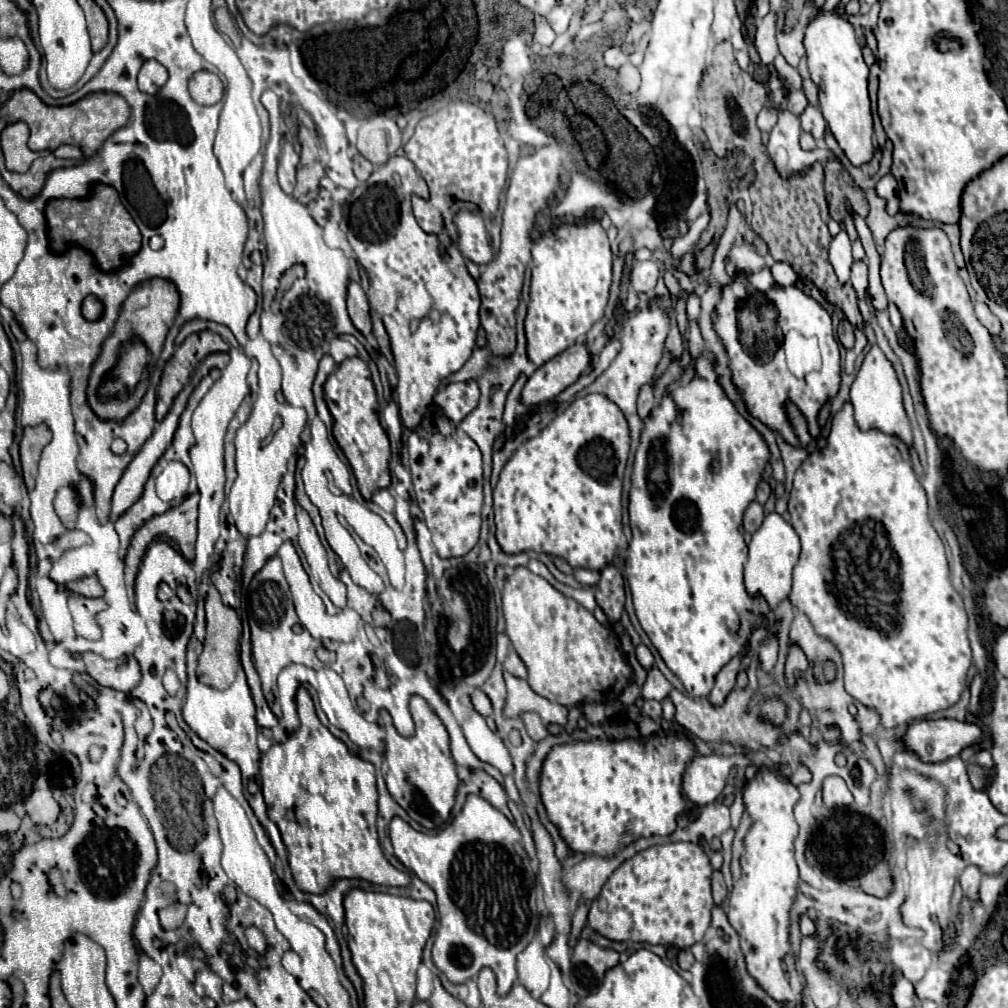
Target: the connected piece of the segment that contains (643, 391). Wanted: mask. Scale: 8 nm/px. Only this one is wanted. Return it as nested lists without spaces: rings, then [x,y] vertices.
[[[643,385],[639,389],[639,397],[637,397],[637,413],[641,419],[645,419],[653,409],[653,387],[651,385]]]

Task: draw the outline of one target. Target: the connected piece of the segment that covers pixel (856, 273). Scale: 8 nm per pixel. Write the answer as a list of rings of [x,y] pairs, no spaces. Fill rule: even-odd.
[[[853,261],[851,267],[851,283],[861,299],[867,297],[867,265],[865,261]]]

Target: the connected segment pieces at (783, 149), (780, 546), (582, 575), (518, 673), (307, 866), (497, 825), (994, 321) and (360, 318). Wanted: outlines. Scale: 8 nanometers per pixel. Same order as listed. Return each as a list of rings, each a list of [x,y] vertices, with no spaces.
[[[783,111],[769,135],[769,145],[767,145],[767,153],[779,177],[783,179],[797,173],[803,175],[815,161],[823,159],[817,151],[803,151],[799,145],[799,135],[801,135],[801,125],[797,115],[793,115],[791,111]]]
[[[769,513],[749,543],[749,561],[745,563],[747,591],[751,595],[763,595],[775,609],[791,591],[791,571],[799,559],[799,549],[801,545],[795,529],[779,513]]]
[[[576,569],[574,570],[574,577],[582,585],[594,586],[600,579],[600,573],[589,569]]]
[[[511,649],[511,653],[507,655],[507,659],[505,659],[503,667],[505,667],[511,675],[515,675],[515,677],[521,677],[521,679],[525,679],[525,677],[527,677],[527,669],[525,669],[525,665],[523,665],[521,657],[519,657],[513,649]]]
[[[305,687],[297,691],[297,715],[299,727],[283,743],[273,743],[269,751],[261,753],[261,781],[263,795],[267,803],[269,819],[277,823],[283,843],[289,853],[289,867],[293,879],[301,891],[323,893],[327,885],[337,877],[359,877],[377,885],[407,885],[409,875],[395,869],[385,857],[377,841],[377,785],[375,785],[375,767],[353,755],[347,745],[337,739],[315,715],[311,695]]]
[[[467,795],[461,813],[441,831],[415,831],[401,817],[393,817],[389,825],[389,837],[395,857],[421,881],[425,881],[437,895],[439,929],[433,943],[433,963],[437,969],[441,969],[451,983],[465,983],[473,979],[483,967],[491,967],[497,975],[499,995],[507,995],[517,981],[515,957],[531,943],[539,925],[535,903],[535,873],[531,869],[529,857],[523,851],[521,833],[517,827],[483,797]]]
[[[975,303],[975,315],[977,319],[989,329],[989,333],[1001,333],[1001,323],[999,319],[991,313],[991,309],[985,305],[985,303]]]
[[[351,281],[347,285],[347,311],[353,321],[353,325],[367,337],[371,335],[371,315],[369,315],[369,303],[365,297],[365,291],[359,283]]]

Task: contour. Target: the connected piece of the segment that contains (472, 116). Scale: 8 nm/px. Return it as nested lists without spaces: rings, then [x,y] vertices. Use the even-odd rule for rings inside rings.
[[[451,103],[419,121],[413,137],[405,145],[405,155],[415,163],[431,191],[431,199],[427,201],[413,197],[413,213],[423,231],[439,235],[443,247],[451,239],[457,239],[453,225],[455,209],[447,207],[447,197],[471,203],[465,207],[473,207],[473,211],[485,217],[497,213],[499,195],[507,179],[507,149],[491,113],[473,103]]]

